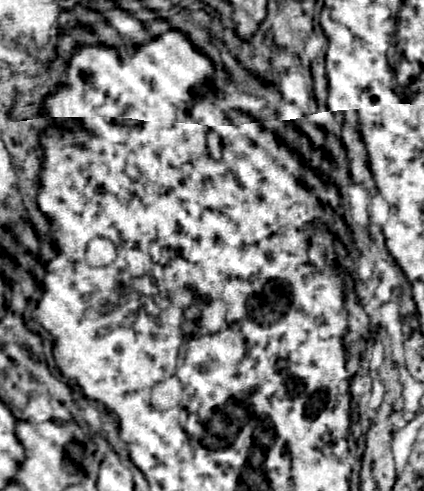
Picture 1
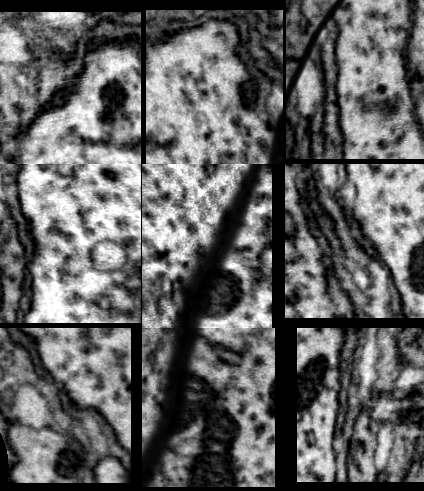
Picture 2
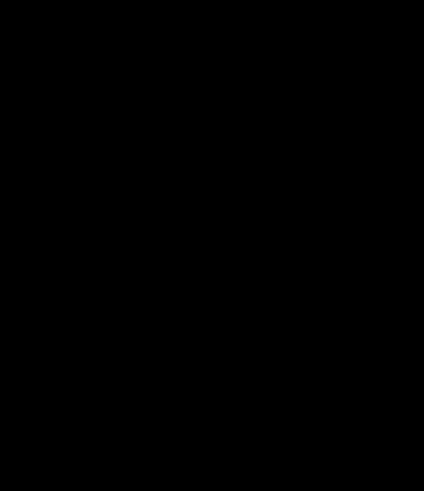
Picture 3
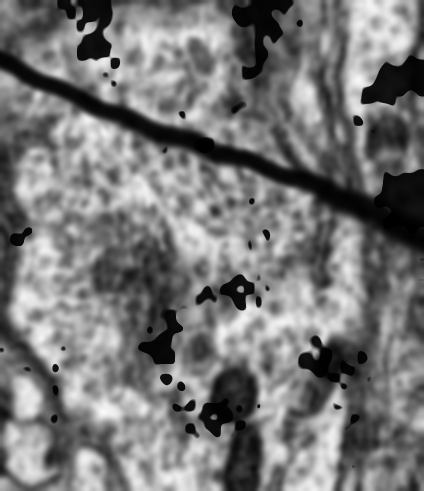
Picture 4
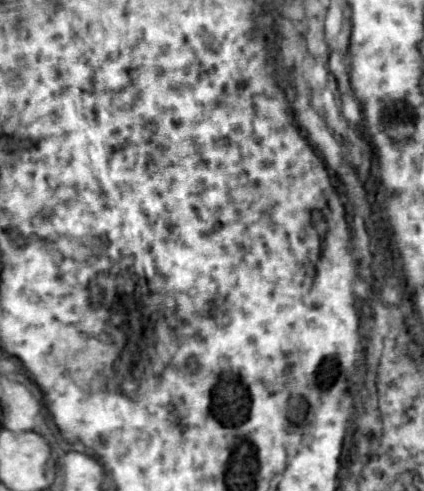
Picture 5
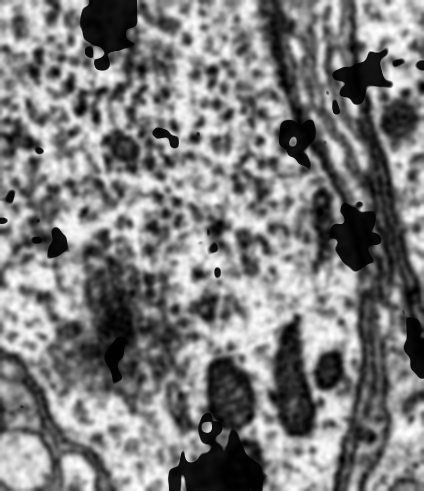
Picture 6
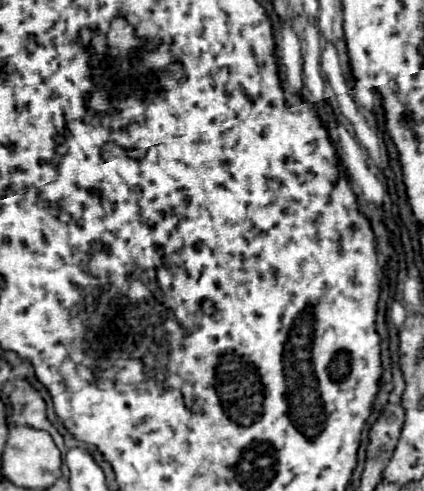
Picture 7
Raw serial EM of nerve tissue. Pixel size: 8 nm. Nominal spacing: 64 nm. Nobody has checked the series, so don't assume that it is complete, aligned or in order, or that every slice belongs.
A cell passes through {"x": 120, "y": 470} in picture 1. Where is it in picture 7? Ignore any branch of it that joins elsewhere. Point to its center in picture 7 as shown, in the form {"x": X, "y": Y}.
{"x": 88, "y": 483}

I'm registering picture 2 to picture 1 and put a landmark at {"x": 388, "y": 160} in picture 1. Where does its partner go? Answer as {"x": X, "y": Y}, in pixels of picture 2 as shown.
{"x": 357, "y": 149}

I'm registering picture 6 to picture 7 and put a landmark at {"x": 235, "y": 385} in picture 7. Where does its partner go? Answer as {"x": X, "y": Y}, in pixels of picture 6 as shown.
{"x": 224, "y": 388}

